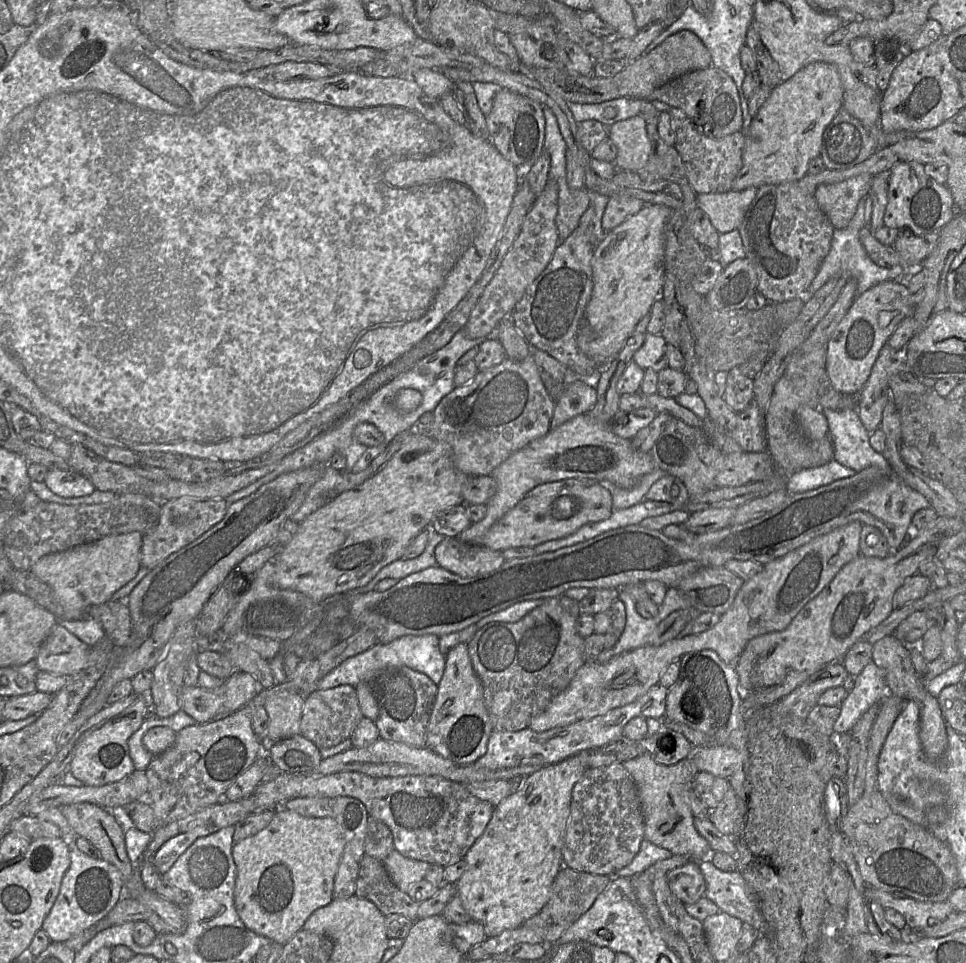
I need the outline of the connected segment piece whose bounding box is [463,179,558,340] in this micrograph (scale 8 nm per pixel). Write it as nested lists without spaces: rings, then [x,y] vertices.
[[[548,179],[544,190],[538,195],[524,217],[522,226],[506,253],[500,267],[486,286],[463,327],[467,337],[483,340],[490,337],[499,322],[513,311],[524,296],[528,286],[543,272],[558,245],[555,218],[558,212],[558,185]]]

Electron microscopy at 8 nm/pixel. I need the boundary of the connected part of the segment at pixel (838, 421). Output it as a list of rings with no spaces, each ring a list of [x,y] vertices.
[[[820,410],[827,418],[828,436],[834,446],[833,460],[856,472],[870,466],[892,469],[883,454],[876,452],[870,445],[870,433],[857,410]]]

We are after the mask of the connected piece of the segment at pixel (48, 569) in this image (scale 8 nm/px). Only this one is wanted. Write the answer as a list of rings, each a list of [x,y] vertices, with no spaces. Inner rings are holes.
[[[142,534],[109,535],[97,541],[76,546],[41,558],[30,569],[54,592],[62,607],[61,620],[79,621],[87,618],[87,609],[110,600],[112,595],[131,581],[141,568]]]

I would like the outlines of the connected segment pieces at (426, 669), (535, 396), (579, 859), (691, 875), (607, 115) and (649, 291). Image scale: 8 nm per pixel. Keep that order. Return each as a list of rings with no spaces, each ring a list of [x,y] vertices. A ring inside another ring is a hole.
[[[434,634],[405,635],[389,643],[376,643],[367,650],[346,659],[326,674],[317,683],[316,689],[325,690],[341,685],[356,687],[359,682],[372,677],[376,672],[394,666],[406,666],[421,672],[438,685],[445,669],[445,657],[441,654],[439,649],[439,637]]]
[[[531,353],[522,361],[505,358],[496,366],[478,371],[469,383],[455,387],[432,411],[432,422],[419,431],[447,443],[453,451],[453,463],[461,473],[483,476],[491,474],[514,452],[545,435],[550,430],[554,407],[555,401],[546,390]]]
[[[621,762],[586,769],[572,790],[562,849],[563,866],[577,872],[615,877],[640,849],[644,817],[636,785]]]
[[[689,861],[666,873],[671,892],[684,904],[698,901],[705,896],[706,883],[697,861]]]
[[[619,97],[601,103],[567,102],[567,106],[577,123],[594,119],[607,127],[620,120],[639,115],[646,101],[648,100]]]
[[[645,204],[639,212],[607,232],[594,248],[591,259],[593,288],[577,331],[579,349],[598,366],[606,366],[622,350],[638,322],[659,298],[665,275],[664,227],[672,209],[664,204]]]

